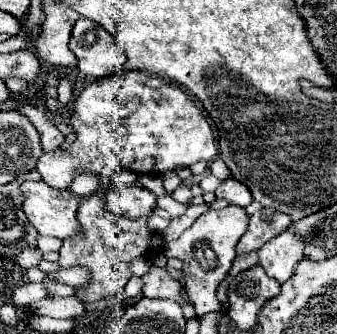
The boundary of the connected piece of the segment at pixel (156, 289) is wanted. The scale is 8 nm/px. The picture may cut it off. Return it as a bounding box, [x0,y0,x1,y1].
[142,266,190,314]

